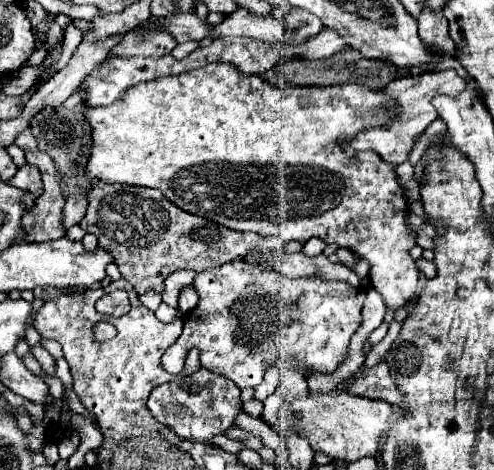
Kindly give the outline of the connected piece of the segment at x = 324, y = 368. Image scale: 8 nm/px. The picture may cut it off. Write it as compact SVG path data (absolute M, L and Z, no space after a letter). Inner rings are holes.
M237 259L231 263L225 263L223 267L199 271L193 285L199 291L199 303L193 311L185 315L183 333L177 339L175 345L187 345L185 351L191 347L197 347L201 351L201 363L209 371L215 371L217 375L223 375L231 379L239 389L245 387L257 387L263 381L263 375L269 367L275 365L275 361L281 355L287 355L287 363L293 365L295 371L307 373L317 371L323 375L333 373L347 357L349 339L357 331L361 323L361 307L365 301L365 289L363 287L351 287L345 281L327 281L321 277L307 277L297 281L311 281L311 285L305 285L305 293L295 299L293 305L281 303L281 285L279 279L275 281L275 271L263 271L257 267L251 267L249 263ZM275 283L275 297L267 291L269 285Z

